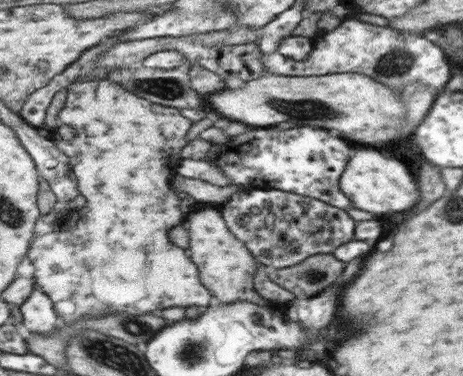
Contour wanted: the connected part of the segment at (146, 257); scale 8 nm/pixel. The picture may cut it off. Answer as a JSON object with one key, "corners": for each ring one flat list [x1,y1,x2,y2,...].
{"corners":[[89,80,89,82,73,82,69,88,67,88,67,102,65,102,65,108,58,114,58,119,62,124,67,124,71,128,75,128,75,138,70,141,62,141,59,139,57,147,63,151,69,158,69,165,74,172,78,182,78,190,81,195,87,199,86,205,79,210,71,210,69,214,63,218,63,226,61,230,52,231,47,234,38,235,33,240,32,248,29,251,29,258,33,262,35,267,35,273,33,282,43,290,47,296,53,301,55,310,59,316,63,318,64,322,67,322,69,326,77,324,81,318,85,318,87,314,109,314,109,312,127,312,127,314,147,314,147,312,157,312,164,308,171,308,174,306,187,307,197,306,199,308,206,308,209,306,209,289,204,286,203,281,200,279,199,269,197,265,188,254,188,250,184,248,177,248,175,244,171,244,171,240,167,238,167,230,181,225,185,214,179,210,179,198,177,194,169,188,169,180,171,176,167,174,173,174,177,162,181,160,179,158,179,152,181,148,185,148,187,144,187,132,191,130,193,121,185,116,181,115,178,108,168,107,162,104,153,104,149,100,143,100,139,96,135,96,133,92,125,90,121,84,113,82,113,80]]}

